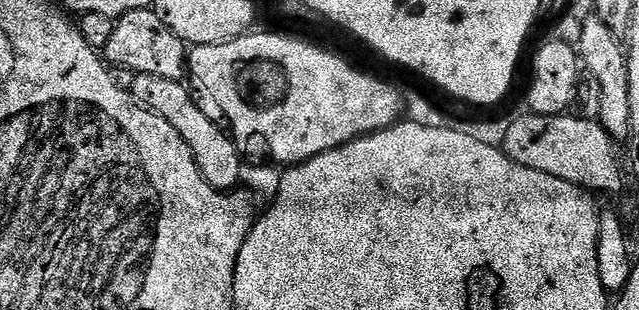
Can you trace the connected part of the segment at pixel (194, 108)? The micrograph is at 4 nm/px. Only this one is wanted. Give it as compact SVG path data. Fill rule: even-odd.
M142 73L134 79L134 87L131 94L133 99L144 109L158 114L162 119L171 121L172 126L179 133L184 134L184 141L187 145L191 145L192 153L196 156L196 163L199 165L200 171L204 174L206 180L213 183L221 183L220 181L226 180L227 177L235 178L237 176L238 154L235 145L230 143L227 136L220 137L217 141L208 141L208 137L204 133L217 131L218 125L212 121L207 112L203 113L205 110L192 98L187 84Z

